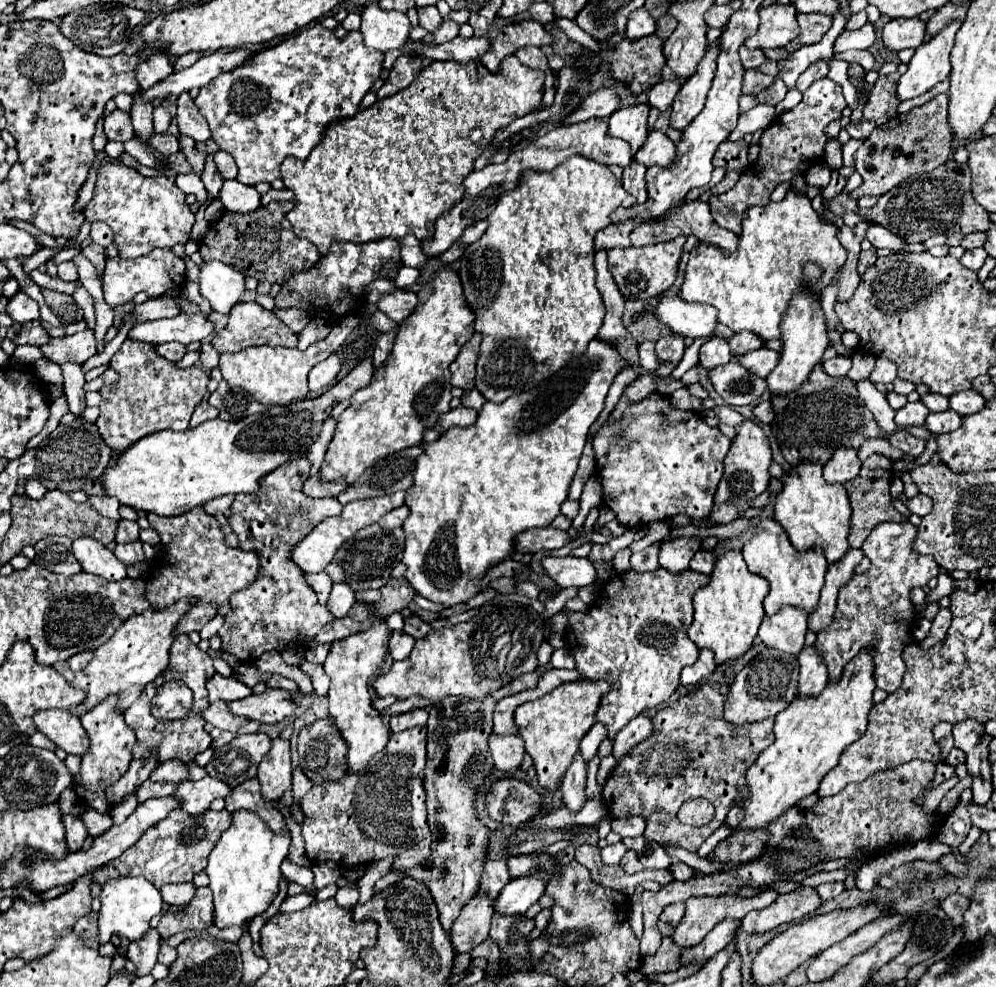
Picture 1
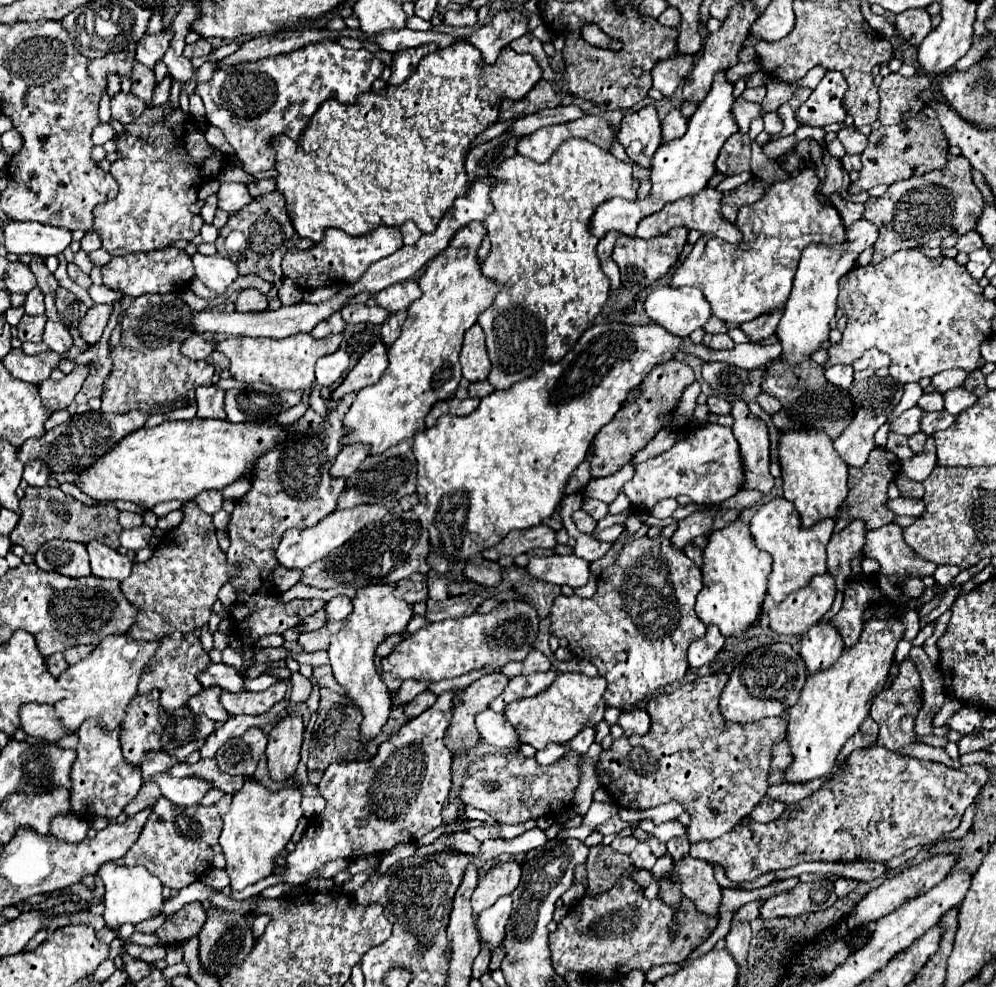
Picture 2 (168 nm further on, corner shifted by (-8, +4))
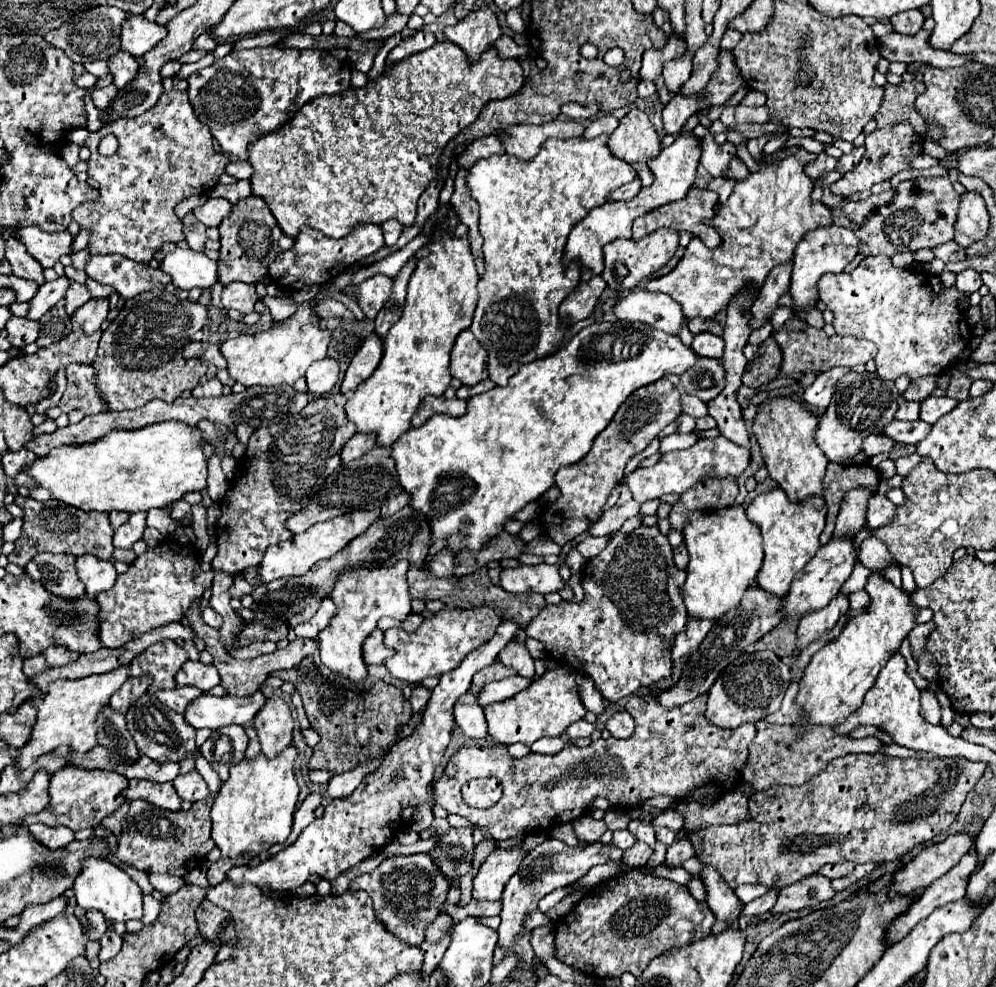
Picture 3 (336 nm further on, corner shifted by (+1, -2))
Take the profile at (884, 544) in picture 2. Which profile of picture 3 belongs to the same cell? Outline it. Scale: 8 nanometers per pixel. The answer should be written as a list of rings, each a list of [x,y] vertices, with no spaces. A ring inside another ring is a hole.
[[[869,536],[861,542],[861,554],[859,554],[859,562],[873,570],[873,572],[881,572],[883,568],[895,564],[893,554],[889,552],[889,548],[875,536]]]

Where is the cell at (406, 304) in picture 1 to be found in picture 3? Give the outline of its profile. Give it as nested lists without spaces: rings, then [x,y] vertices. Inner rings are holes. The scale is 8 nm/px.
[[[377,274],[357,286],[357,298],[361,298],[359,306],[369,320],[375,320],[377,312],[385,306],[391,294],[393,294],[393,278],[383,274]]]

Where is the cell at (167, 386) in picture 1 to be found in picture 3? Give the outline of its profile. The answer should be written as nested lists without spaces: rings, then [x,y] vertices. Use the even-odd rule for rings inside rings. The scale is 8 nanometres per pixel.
[[[167,290],[143,292],[143,294],[135,296],[133,300],[127,300],[125,306],[121,308],[121,312],[117,314],[117,318],[103,332],[103,338],[99,342],[99,352],[93,360],[97,392],[107,402],[107,410],[113,410],[113,412],[135,410],[139,406],[145,406],[153,398],[173,402],[185,390],[195,388],[199,384],[199,378],[207,372],[207,364],[203,364],[201,360],[185,360],[181,356],[181,350],[191,342],[193,334],[205,326],[205,320],[207,320],[205,306],[201,306],[199,302],[191,302],[191,300],[177,300]],[[149,338],[153,344],[167,344],[167,346],[149,346],[149,342],[147,342]]]

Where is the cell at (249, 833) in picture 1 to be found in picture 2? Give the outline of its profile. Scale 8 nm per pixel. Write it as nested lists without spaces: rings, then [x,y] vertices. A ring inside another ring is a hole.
[[[246,778],[240,792],[232,796],[232,804],[224,816],[224,828],[220,834],[220,846],[226,856],[226,872],[232,880],[232,890],[244,890],[274,872],[274,856],[284,850],[298,826],[298,820],[302,818],[300,800],[302,794],[296,786],[272,792],[254,778]]]

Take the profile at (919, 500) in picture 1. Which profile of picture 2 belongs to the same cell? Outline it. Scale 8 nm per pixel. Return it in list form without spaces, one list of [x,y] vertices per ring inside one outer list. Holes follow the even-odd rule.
[[[896,498],[896,500],[888,500],[890,512],[898,514],[898,516],[920,516],[924,512],[924,502],[916,500],[916,498]]]

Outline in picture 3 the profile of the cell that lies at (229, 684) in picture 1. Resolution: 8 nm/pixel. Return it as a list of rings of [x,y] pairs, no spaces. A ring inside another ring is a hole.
[[[187,660],[185,666],[181,666],[177,672],[177,686],[197,686],[203,692],[209,692],[217,684],[221,684],[221,678],[215,666],[205,666],[203,662]]]

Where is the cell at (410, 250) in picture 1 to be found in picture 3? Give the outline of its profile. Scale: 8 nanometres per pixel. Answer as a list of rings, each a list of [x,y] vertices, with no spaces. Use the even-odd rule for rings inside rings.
[[[387,220],[387,222],[383,222],[381,228],[383,228],[385,244],[387,246],[395,246],[397,240],[399,240],[399,236],[401,236],[401,232],[403,232],[403,226],[397,220]]]

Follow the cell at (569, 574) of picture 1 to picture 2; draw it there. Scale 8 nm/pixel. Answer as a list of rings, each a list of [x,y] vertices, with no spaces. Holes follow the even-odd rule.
[[[574,554],[566,556],[532,556],[526,564],[526,572],[536,580],[550,584],[568,584],[572,588],[584,586],[590,576],[590,564]]]

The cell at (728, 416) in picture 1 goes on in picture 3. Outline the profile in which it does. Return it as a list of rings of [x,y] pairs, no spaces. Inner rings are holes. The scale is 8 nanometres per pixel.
[[[683,394],[681,396],[681,404],[683,404],[683,412],[693,416],[693,418],[703,418],[707,416],[707,404],[703,400],[699,400],[697,396],[689,396],[689,394]]]

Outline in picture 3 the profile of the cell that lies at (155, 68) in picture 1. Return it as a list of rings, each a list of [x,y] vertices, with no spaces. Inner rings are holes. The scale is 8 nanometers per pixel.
[[[129,16],[125,20],[125,26],[121,26],[121,50],[135,58],[141,58],[145,52],[153,50],[165,36],[165,26],[147,22],[143,16]]]

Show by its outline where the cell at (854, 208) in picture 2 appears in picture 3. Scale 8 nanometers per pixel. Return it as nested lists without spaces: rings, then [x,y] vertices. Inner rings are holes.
[[[835,172],[835,174],[827,174],[827,176],[823,176],[821,180],[815,182],[815,190],[813,190],[813,200],[815,200],[815,202],[821,202],[821,204],[825,204],[825,206],[829,206],[829,208],[837,208],[837,206],[843,202],[841,196],[835,196],[835,194],[829,190],[831,184],[835,182],[835,178],[837,178],[837,172]]]

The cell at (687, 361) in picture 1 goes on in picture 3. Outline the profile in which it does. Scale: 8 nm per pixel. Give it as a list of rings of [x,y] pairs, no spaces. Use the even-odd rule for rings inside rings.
[[[767,322],[764,326],[761,328],[752,331],[750,338],[749,338],[749,344],[752,345],[761,345],[763,341],[768,338],[773,331],[773,327],[770,322]]]

